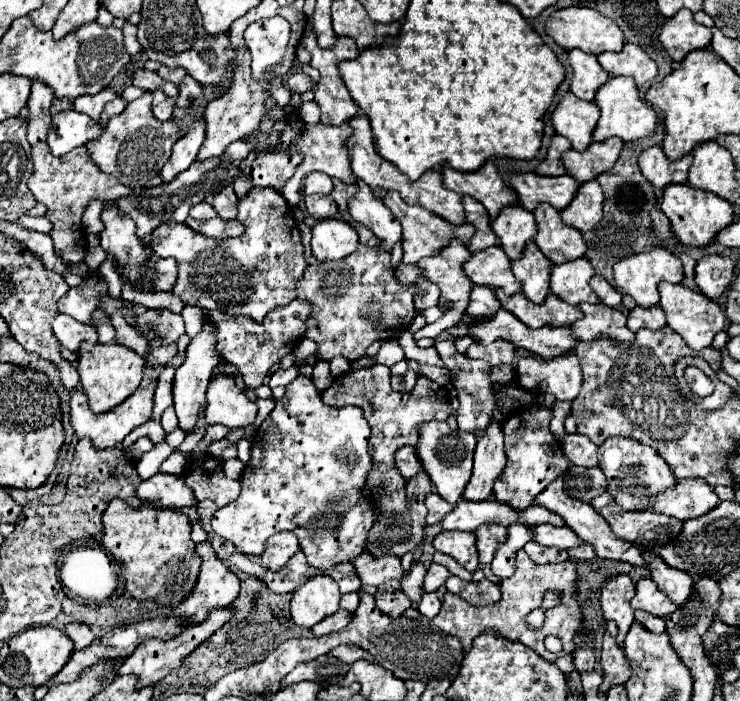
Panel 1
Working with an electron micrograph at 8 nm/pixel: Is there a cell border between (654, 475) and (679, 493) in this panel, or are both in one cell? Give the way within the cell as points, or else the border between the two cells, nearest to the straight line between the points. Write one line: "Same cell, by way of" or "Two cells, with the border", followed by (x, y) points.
Two cells, with the border (647, 511), (650, 505), (646, 502), (647, 499), (671, 488), (677, 482), (677, 479)

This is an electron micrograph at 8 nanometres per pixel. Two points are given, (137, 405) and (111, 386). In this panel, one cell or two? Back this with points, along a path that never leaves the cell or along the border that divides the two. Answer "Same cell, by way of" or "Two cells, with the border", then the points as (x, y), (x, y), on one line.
Two cells, with the border (102, 414), (113, 410), (129, 399), (130, 396), (133, 396), (134, 392), (137, 392), (138, 386), (142, 383), (144, 376)

